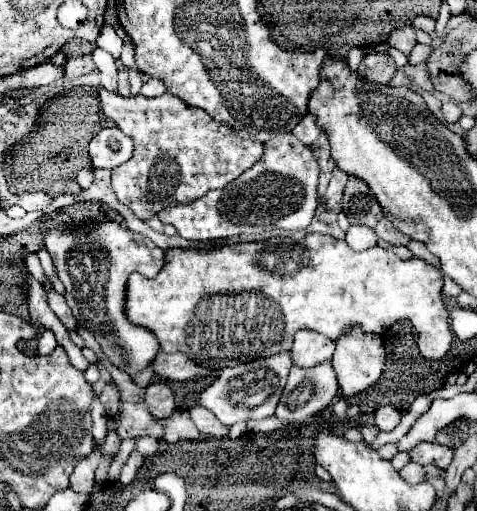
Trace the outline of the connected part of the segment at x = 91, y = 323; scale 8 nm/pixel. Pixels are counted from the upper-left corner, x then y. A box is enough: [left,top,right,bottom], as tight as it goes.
[45,222,165,376]

